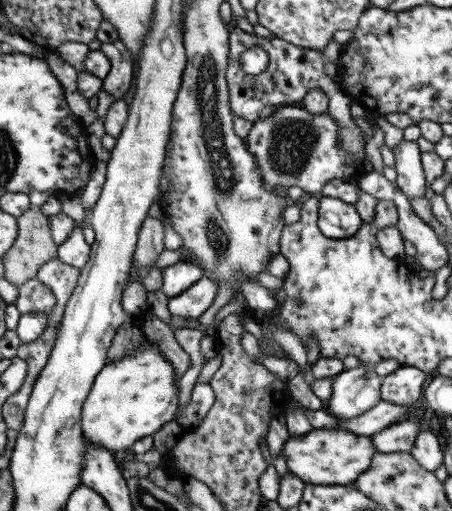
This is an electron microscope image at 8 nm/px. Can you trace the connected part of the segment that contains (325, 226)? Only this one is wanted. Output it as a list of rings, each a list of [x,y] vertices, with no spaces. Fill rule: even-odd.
[[[336,197],[318,198],[317,226],[323,236],[338,240],[351,238],[358,233],[363,221],[354,205]]]

